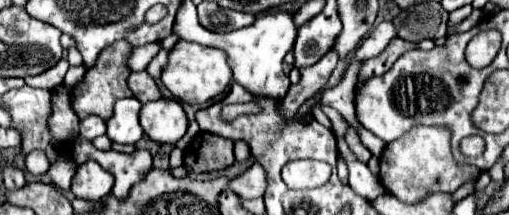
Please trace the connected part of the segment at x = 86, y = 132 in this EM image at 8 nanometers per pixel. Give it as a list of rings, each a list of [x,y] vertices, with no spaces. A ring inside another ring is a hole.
[[[89,116],[89,118],[85,118],[85,122],[81,122],[79,134],[85,140],[95,140],[97,136],[105,134],[105,122],[101,122],[101,118],[97,118],[97,116]]]

